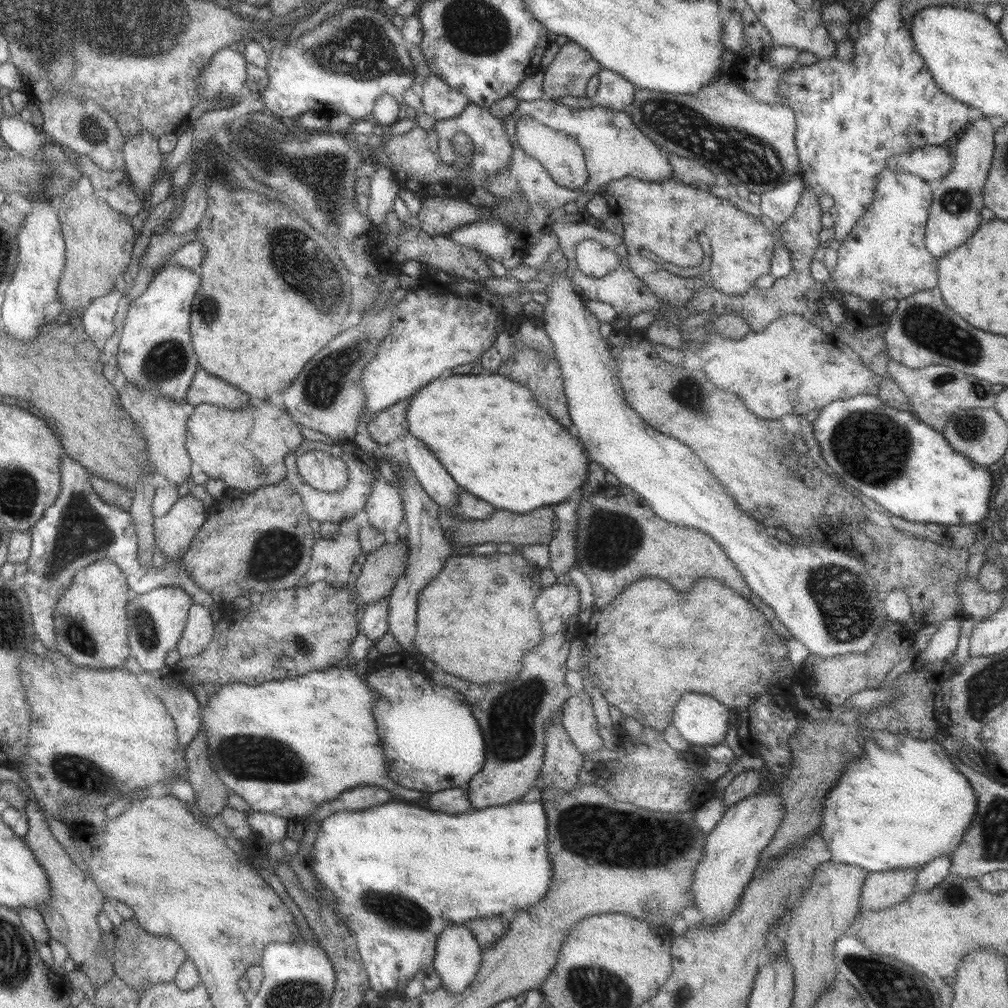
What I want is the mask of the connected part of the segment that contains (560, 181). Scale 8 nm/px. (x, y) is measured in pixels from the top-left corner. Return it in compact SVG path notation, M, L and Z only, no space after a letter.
M523 115L516 123L516 143L521 150L541 163L546 170L549 179L560 187L578 190L587 180L586 164L582 148L578 145L574 136L565 134L564 132L553 130L539 124L537 120L533 120L529 115Z

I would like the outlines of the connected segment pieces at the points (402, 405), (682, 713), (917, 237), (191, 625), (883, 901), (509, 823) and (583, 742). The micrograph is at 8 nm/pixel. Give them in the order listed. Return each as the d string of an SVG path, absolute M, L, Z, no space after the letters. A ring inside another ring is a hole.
M408 399L400 400L391 407L380 410L370 419L365 419L367 434L377 444L386 444L404 436L407 433L407 421L404 412L408 405Z
M703 694L681 695L674 706L672 725L689 745L714 745L724 743L729 708L711 696Z
M884 168L878 177L873 202L847 233L845 240L834 245L836 265L831 276L836 293L838 291L851 293L872 304L880 304L888 298L895 298L898 301L917 291L936 287L938 283L938 259L929 254L924 239L932 201L932 189L922 178L908 172Z
M192 602L186 625L175 648L180 658L192 657L203 652L211 642L213 631L209 609Z
M919 869L867 873L858 898L860 910L879 910L901 902L914 890L917 870Z
M514 801L503 806L489 806L481 810L471 809L467 810L465 814L457 815L433 812L433 810L429 812L429 810L399 804L399 802L387 802L383 806L369 808L369 810L337 812L323 821L319 821L319 829L315 833L313 847L310 850L310 862L307 865L313 872L317 885L330 892L330 900L327 900L327 905L341 918L349 933L352 934L356 949L364 964L370 988L375 992L387 992L387 990L403 992L409 980L420 977L431 967L436 953L437 936L445 929L445 926L465 925L469 920L475 918L493 918L494 916L503 916L505 912L526 910L545 896L552 883L551 862L547 856L546 845L547 824L545 809L540 801Z
M585 691L573 693L564 702L561 714L561 724L581 754L601 749L603 745L597 733L593 707Z

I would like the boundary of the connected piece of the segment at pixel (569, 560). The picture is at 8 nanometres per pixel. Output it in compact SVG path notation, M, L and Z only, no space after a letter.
M573 496L565 502L557 503L557 532L552 536L551 542L547 544L550 558L550 570L558 576L565 574L566 570L575 565L575 520L577 520L577 509L579 508L579 496Z

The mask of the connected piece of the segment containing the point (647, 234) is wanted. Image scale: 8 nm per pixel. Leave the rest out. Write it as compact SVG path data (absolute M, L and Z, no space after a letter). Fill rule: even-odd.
M624 176L609 181L599 194L605 198L611 214L621 221L628 267L667 309L685 307L694 292L705 287L715 288L729 296L743 294L755 287L757 278L770 273L774 237L769 230L759 217L737 209L733 203L705 191L704 187L673 179L646 181ZM699 233L707 235L710 240L711 258L706 274L677 276L661 270L640 255L639 249L646 248L675 266L697 266L702 261L702 248L697 240Z

